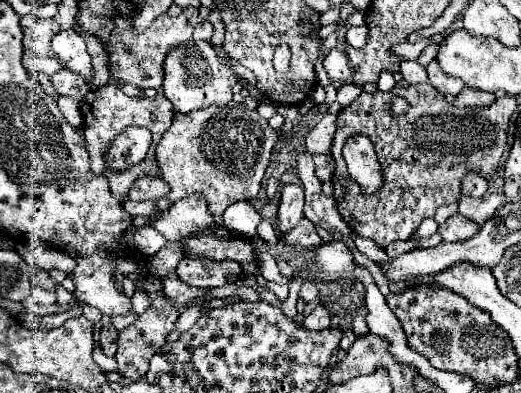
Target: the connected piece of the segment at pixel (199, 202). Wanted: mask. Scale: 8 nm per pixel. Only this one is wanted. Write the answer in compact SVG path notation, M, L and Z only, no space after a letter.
M187 196L177 200L167 212L161 212L159 218L151 220L151 226L169 242L179 242L183 236L191 236L195 232L203 232L203 228L215 226L215 222L203 196Z

